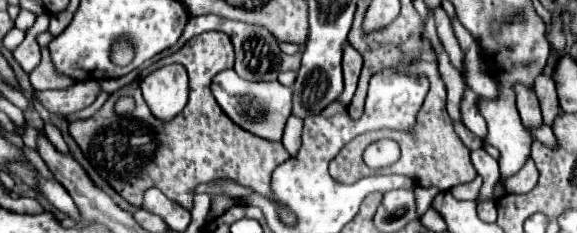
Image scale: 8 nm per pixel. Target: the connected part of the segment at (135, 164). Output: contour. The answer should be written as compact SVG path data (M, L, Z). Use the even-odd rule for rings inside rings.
M208 31L192 37L180 51L160 59L154 63L154 67L158 69L168 63L182 63L188 71L190 101L184 111L180 111L172 121L160 121L146 107L146 101L140 93L140 79L136 79L110 95L98 113L84 121L70 123L68 133L82 149L84 157L108 181L108 185L134 207L142 207L144 193L150 187L156 187L168 199L192 211L196 187L218 179L232 179L238 185L272 199L272 173L278 165L290 158L289 153L281 141L260 139L232 123L210 93L212 77L224 69L234 67L234 47L230 37L222 31ZM124 95L136 97L136 107L128 115L118 115L114 105Z

